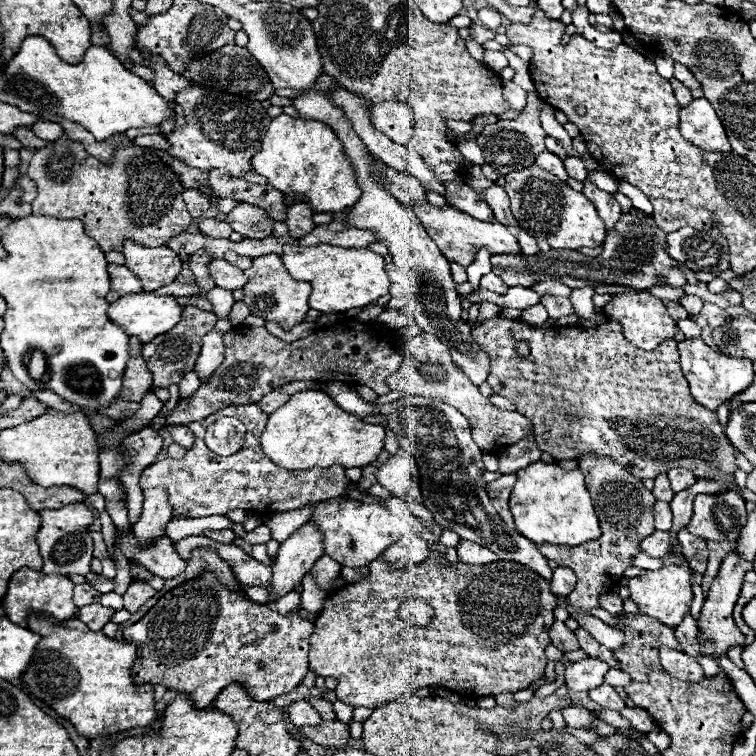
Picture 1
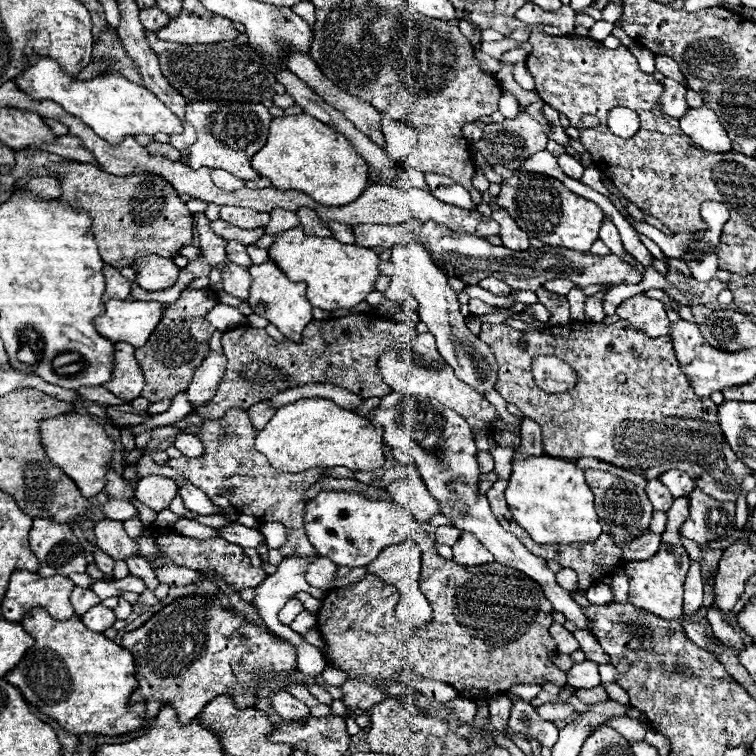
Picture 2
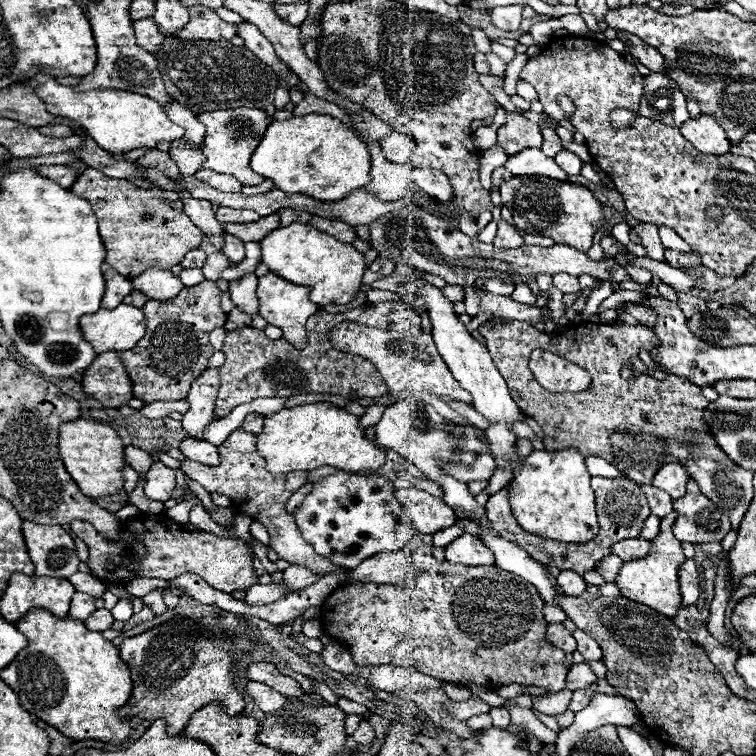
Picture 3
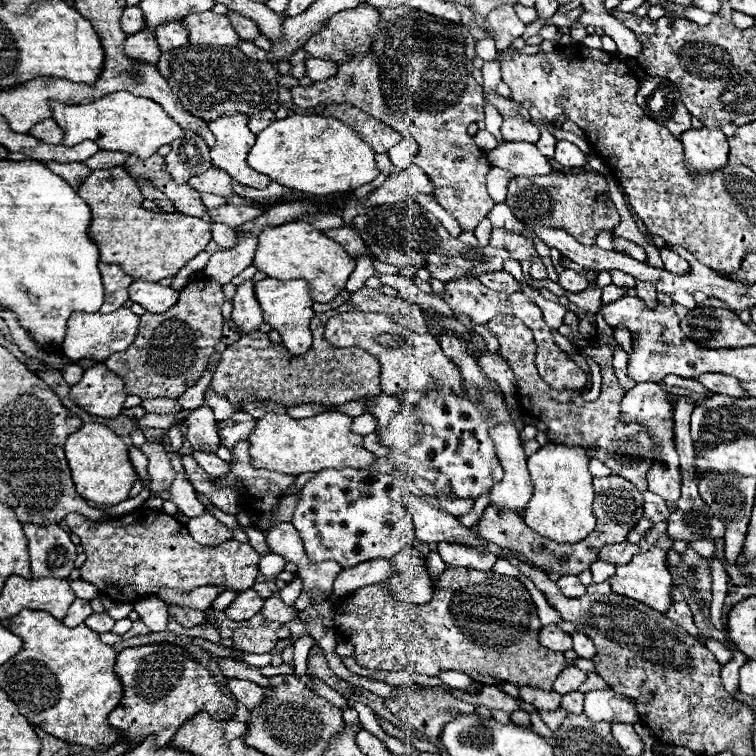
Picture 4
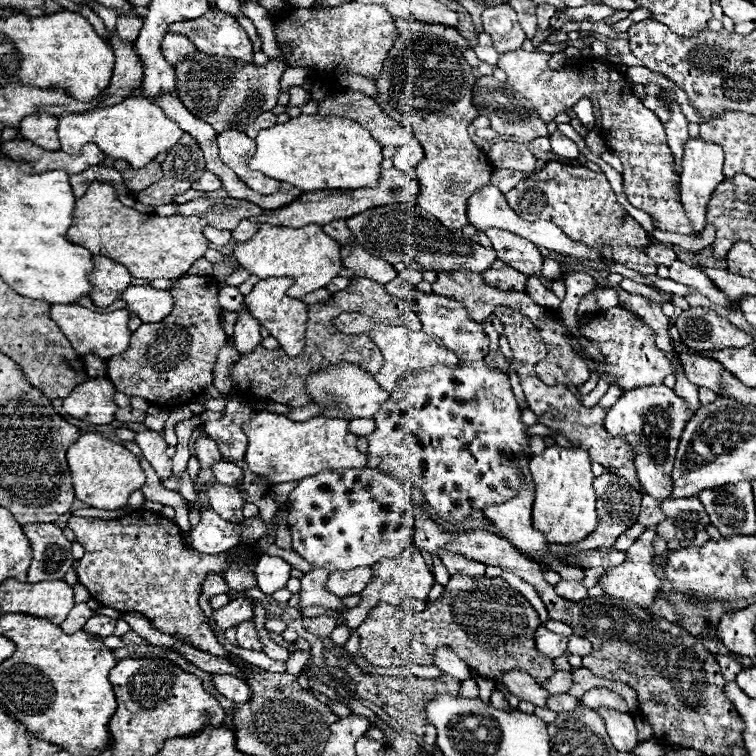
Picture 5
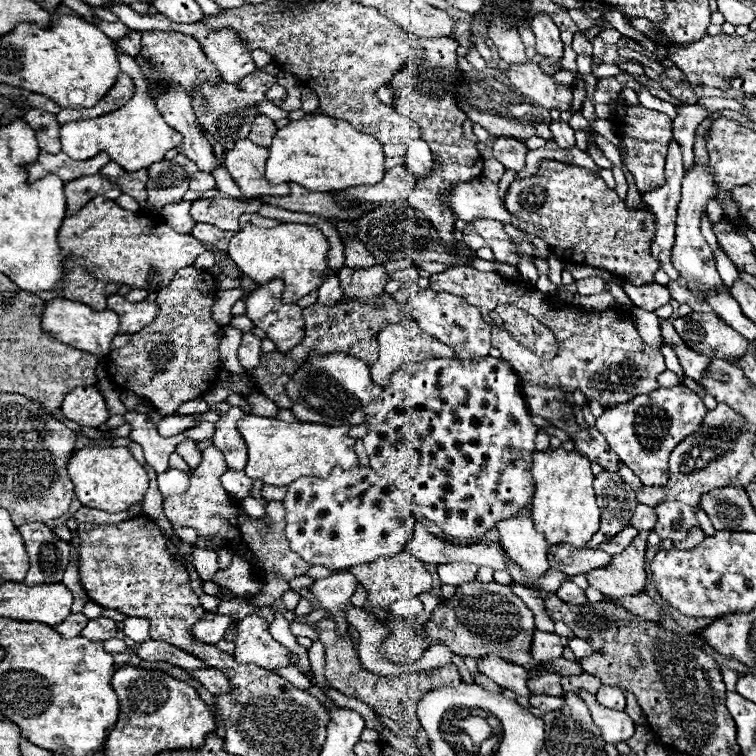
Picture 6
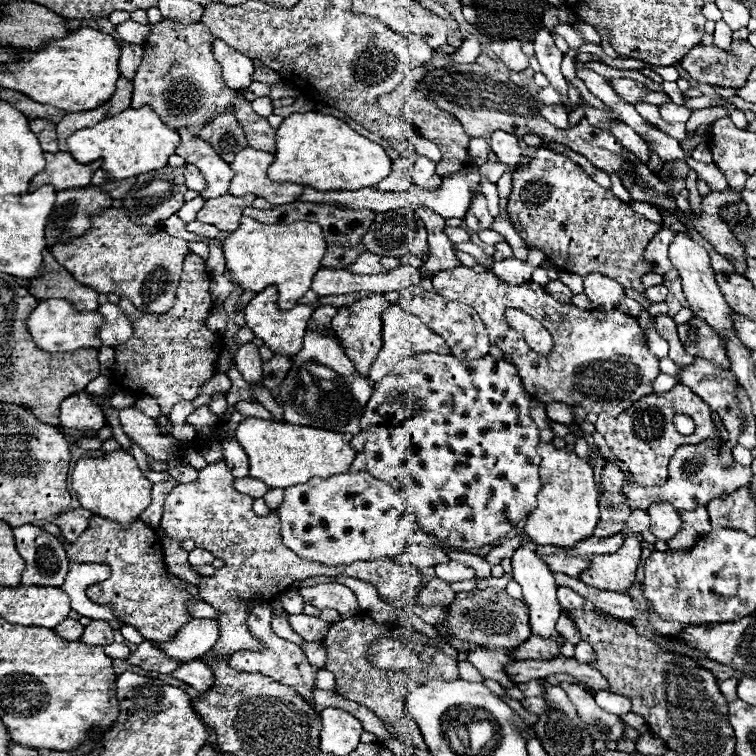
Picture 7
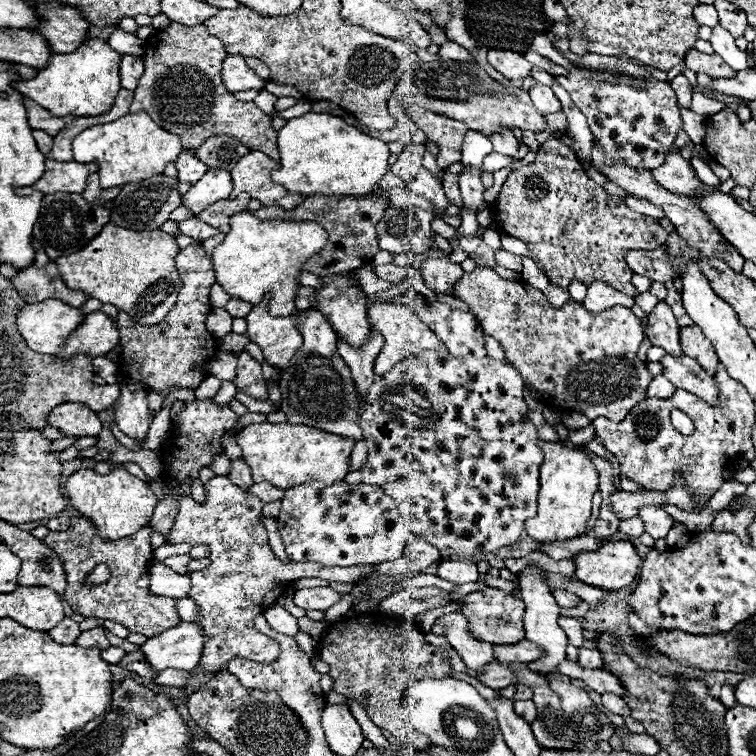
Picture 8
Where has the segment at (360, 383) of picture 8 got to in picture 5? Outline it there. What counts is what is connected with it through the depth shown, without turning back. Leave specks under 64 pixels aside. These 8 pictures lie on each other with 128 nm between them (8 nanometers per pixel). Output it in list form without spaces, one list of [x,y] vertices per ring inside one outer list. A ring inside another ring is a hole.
[[[340,244],[342,248],[342,262],[344,268],[354,270],[360,276],[366,276],[370,280],[376,280],[380,284],[390,282],[392,278],[396,278],[396,272],[392,268],[392,264],[384,262],[382,258],[376,258],[372,254],[368,254],[360,244]]]

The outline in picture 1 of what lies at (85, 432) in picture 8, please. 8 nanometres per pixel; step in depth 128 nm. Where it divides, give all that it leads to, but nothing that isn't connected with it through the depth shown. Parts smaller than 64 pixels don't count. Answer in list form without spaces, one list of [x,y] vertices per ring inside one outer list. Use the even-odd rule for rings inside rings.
[[[136,336],[130,338],[130,360],[124,372],[124,382],[120,392],[122,400],[140,402],[144,394],[152,388],[152,374],[146,368],[146,362],[142,358],[142,346],[144,344]]]

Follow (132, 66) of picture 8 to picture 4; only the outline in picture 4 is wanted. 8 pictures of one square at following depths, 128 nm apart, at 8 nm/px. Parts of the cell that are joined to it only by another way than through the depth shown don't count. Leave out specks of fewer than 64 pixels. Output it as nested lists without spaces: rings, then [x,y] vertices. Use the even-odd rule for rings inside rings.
[[[126,6],[124,14],[122,14],[122,28],[126,30],[126,34],[136,34],[146,26],[144,22],[144,14],[140,10],[140,6]]]

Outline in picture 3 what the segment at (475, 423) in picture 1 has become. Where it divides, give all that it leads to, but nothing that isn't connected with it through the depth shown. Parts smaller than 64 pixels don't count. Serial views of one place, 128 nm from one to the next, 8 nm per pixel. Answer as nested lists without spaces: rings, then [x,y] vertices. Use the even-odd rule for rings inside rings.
[[[344,322],[330,332],[334,348],[350,354],[358,354],[362,358],[368,358],[378,372],[382,374],[382,380],[388,386],[388,394],[378,398],[375,404],[390,405],[398,400],[405,399],[418,392],[432,392],[436,396],[448,396],[454,402],[464,402],[472,406],[472,396],[460,388],[460,384],[454,380],[452,372],[440,358],[432,334],[422,334],[422,336],[410,336],[410,334],[400,334],[400,332],[386,332],[378,328],[366,328],[356,322]]]

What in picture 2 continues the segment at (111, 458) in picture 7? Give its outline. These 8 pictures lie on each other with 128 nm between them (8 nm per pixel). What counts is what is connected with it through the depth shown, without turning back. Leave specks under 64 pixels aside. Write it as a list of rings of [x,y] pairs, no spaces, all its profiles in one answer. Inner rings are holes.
[[[66,414],[56,418],[46,418],[40,422],[38,428],[40,428],[40,438],[50,462],[58,466],[68,478],[72,478],[86,498],[92,498],[98,492],[102,492],[106,484],[104,470],[110,466],[110,458],[114,450],[114,444],[108,438],[108,434],[102,430],[102,426],[90,416]]]

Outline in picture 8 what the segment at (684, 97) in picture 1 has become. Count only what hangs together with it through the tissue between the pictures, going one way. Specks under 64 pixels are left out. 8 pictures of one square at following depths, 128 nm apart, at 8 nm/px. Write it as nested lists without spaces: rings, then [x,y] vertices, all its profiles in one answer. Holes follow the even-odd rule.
[[[658,246],[656,250],[630,250],[626,252],[626,262],[634,274],[648,276],[656,282],[668,282],[678,276],[666,246]]]

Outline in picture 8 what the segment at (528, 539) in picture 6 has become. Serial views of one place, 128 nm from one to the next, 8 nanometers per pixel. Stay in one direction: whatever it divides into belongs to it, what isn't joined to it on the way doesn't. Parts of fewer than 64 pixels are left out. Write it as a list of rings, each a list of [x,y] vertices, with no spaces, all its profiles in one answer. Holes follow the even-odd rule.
[[[528,566],[518,574],[518,586],[520,586],[520,598],[526,602],[526,614],[524,614],[524,628],[526,628],[526,640],[538,644],[544,648],[544,656],[530,662],[528,668],[534,672],[540,672],[542,676],[546,676],[548,672],[552,672],[562,660],[566,660],[566,646],[568,646],[568,638],[564,634],[564,630],[558,626],[558,618],[560,618],[560,606],[556,606],[556,600],[552,598],[552,590],[546,584],[546,578],[542,576],[542,570],[536,566]]]

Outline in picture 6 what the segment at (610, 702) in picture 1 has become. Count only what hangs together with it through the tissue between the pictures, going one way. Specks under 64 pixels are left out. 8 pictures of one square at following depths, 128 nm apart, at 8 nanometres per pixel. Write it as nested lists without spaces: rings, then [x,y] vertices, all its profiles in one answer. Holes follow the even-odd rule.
[[[540,694],[540,696],[532,696],[530,698],[530,704],[534,708],[540,708],[542,712],[554,712],[554,710],[560,710],[560,706],[564,706],[564,698],[562,696],[546,696],[546,694]]]

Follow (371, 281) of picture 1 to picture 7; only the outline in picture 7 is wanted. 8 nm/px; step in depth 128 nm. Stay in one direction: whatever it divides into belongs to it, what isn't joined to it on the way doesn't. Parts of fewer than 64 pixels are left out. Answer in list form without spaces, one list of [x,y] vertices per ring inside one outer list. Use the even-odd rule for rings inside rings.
[[[242,216],[240,228],[224,240],[222,248],[228,270],[244,290],[260,292],[274,284],[278,286],[278,308],[290,310],[310,290],[310,282],[326,252],[326,240],[318,224],[292,222],[286,226],[270,226]]]

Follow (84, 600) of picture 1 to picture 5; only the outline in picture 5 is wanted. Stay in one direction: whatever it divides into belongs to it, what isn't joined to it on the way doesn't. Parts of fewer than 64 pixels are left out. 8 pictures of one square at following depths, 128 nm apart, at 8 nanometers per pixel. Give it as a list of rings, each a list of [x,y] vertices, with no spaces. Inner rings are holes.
[[[86,602],[76,604],[76,606],[70,610],[68,618],[60,624],[60,628],[62,628],[66,634],[72,634],[72,632],[76,632],[76,630],[82,630],[84,622],[86,622],[92,614],[94,614],[94,612],[88,608],[88,604],[86,604]]]

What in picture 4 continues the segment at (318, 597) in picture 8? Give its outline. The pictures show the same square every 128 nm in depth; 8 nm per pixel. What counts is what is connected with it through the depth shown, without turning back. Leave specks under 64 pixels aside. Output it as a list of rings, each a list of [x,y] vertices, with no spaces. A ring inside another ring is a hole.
[[[376,558],[362,562],[352,568],[344,568],[334,580],[334,594],[352,594],[352,590],[364,588],[368,584],[386,582],[394,574],[394,566],[388,558]]]

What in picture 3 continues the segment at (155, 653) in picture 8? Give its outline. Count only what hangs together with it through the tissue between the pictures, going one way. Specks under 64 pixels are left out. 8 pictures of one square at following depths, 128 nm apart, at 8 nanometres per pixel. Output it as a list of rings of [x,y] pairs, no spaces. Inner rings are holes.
[[[284,582],[280,584],[254,584],[246,590],[246,602],[252,606],[264,606],[264,604],[272,604],[276,600],[280,600],[282,596],[286,596],[290,590],[284,586]]]

